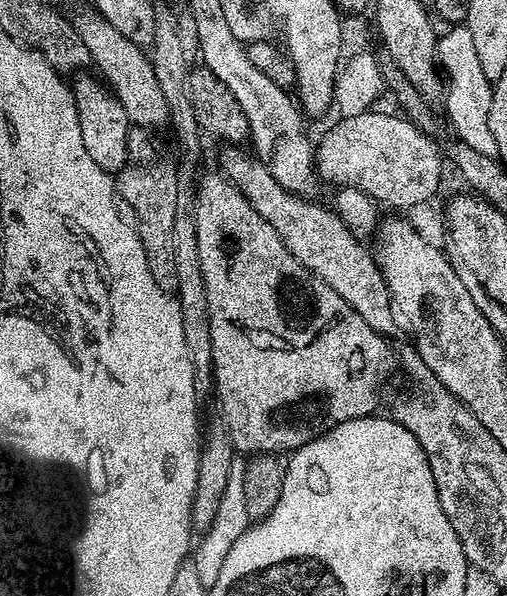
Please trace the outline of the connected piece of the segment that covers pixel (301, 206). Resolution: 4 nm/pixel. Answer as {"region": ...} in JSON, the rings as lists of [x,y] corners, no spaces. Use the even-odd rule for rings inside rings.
{"region":[[[225,144],[220,149],[220,173],[234,182],[239,192],[247,196],[251,208],[255,208],[255,212],[259,212],[259,216],[263,216],[263,220],[267,220],[267,224],[279,232],[291,256],[295,256],[303,268],[323,280],[323,284],[335,288],[335,292],[339,292],[339,296],[343,296],[343,300],[347,300],[347,304],[351,304],[351,308],[355,308],[355,312],[359,312],[359,316],[363,316],[363,320],[367,320],[375,332],[386,336],[396,335],[398,329],[395,316],[391,316],[391,296],[387,292],[387,284],[372,253],[367,252],[366,247],[365,250],[361,247],[364,245],[347,228],[347,224],[343,224],[341,217],[330,207],[328,210],[320,206],[317,200],[287,192],[287,188],[283,188],[283,184],[279,184],[279,180],[275,180],[269,169],[248,149],[237,144]]]}

